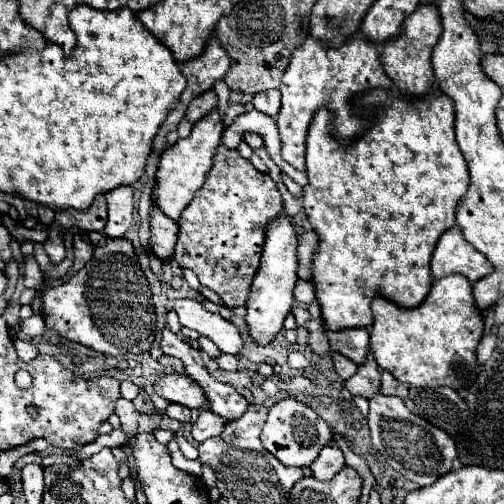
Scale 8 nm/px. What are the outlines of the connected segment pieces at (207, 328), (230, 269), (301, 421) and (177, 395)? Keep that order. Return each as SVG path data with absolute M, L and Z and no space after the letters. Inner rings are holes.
M178 300L174 310L180 318L180 324L200 332L202 336L210 338L220 352L224 354L238 354L244 346L244 338L240 330L220 314L206 312L196 300Z
M222 144L204 186L196 190L192 202L182 210L174 260L180 268L196 272L200 284L214 290L226 306L244 306L250 294L250 282L258 270L264 228L280 210L282 198L272 178L256 170L238 150Z
M288 396L270 408L260 440L264 448L272 452L280 462L284 462L286 466L302 468L302 466L310 466L318 458L320 450L332 440L332 430L310 406L302 404L294 396Z
M184 374L158 376L154 390L168 402L178 402L188 408L202 408L206 404L202 388L190 376L184 376Z

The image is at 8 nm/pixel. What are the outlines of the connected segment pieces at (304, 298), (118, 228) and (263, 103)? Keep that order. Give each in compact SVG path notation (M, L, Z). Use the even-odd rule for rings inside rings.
M304 282L304 286L296 286L294 296L296 296L296 300L298 300L298 302L302 302L302 304L306 304L306 306L308 306L308 304L316 298L314 284L312 284L312 282Z
M118 186L110 192L106 192L106 204L108 204L108 224L104 228L104 234L110 238L122 238L124 232L132 226L132 186Z
M266 90L262 94L254 94L254 108L268 114L276 116L280 110L280 92L278 90Z

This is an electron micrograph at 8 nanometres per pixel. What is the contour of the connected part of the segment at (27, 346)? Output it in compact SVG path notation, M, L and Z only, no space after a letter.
M20 338L16 340L16 352L18 352L18 358L22 362L30 362L30 360L34 360L38 356L36 346L30 344L30 342L26 342L26 340L20 340Z

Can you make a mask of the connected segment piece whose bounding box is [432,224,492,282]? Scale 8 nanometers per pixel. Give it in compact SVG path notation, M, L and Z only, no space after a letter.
M458 224L440 236L432 256L432 276L436 280L454 272L464 274L470 282L476 282L492 272L492 264L482 252L466 242Z

